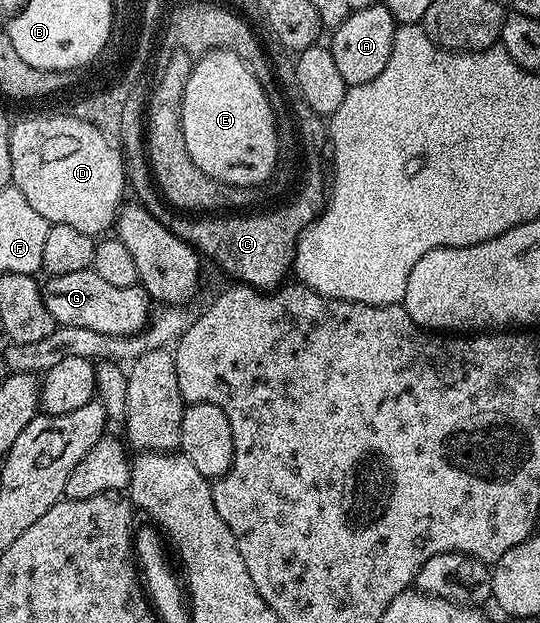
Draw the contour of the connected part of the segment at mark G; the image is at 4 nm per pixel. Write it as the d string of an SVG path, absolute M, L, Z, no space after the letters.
M93 268L48 277L43 282L42 292L46 311L50 311L57 326L90 327L90 331L102 331L102 335L133 337L135 333L143 333L154 312L154 302L143 285L137 283L130 287L114 287Z

